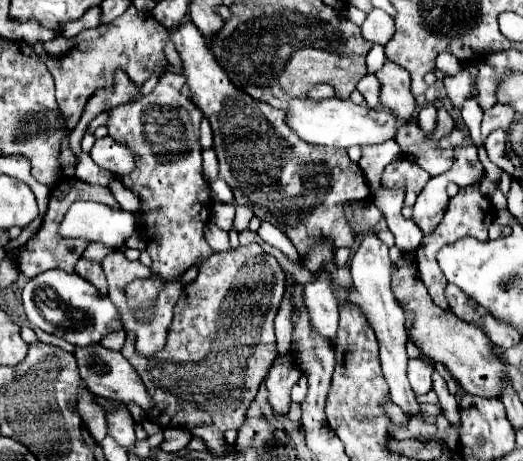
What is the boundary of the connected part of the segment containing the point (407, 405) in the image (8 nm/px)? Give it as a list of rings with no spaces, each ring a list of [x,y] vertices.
[[[366,233],[364,239],[360,241],[358,249],[354,251],[350,259],[350,273],[352,273],[352,289],[348,293],[348,301],[358,305],[362,313],[366,315],[370,327],[376,333],[378,345],[380,345],[380,363],[382,363],[382,373],[386,383],[390,385],[390,397],[392,401],[408,415],[420,415],[420,403],[416,401],[416,395],[408,383],[406,377],[406,365],[408,365],[408,355],[406,355],[406,329],[404,329],[404,311],[394,299],[394,293],[390,289],[390,279],[392,279],[392,261],[388,257],[388,247],[376,237],[376,233]]]

